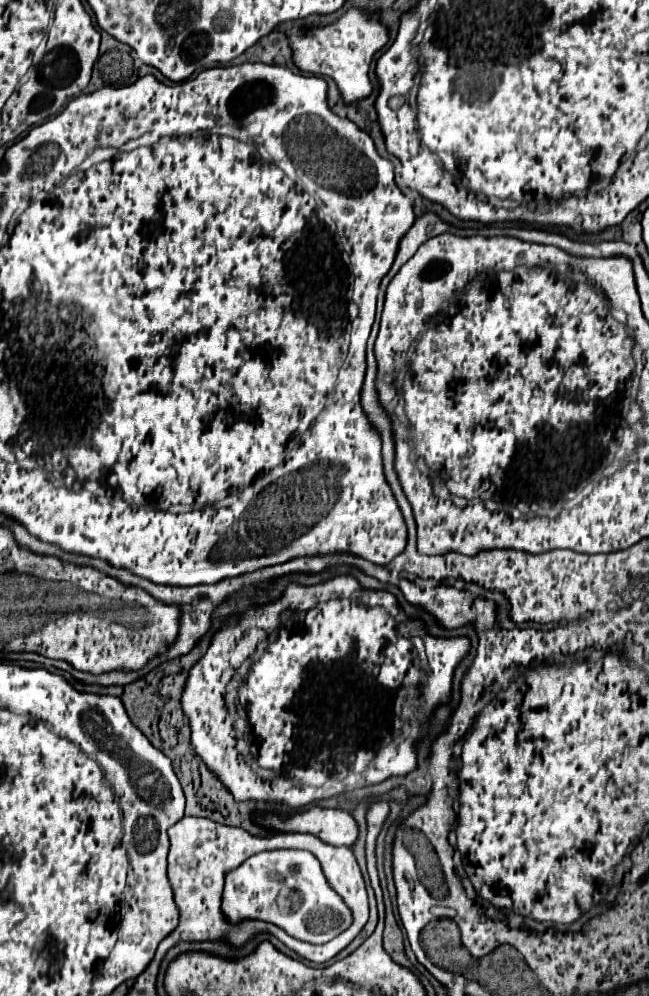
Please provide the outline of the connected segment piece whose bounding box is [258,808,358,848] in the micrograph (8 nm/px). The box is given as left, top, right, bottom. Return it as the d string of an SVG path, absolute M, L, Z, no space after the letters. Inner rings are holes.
M312 808L292 818L264 816L258 818L258 824L272 826L278 832L308 832L328 844L348 846L348 848L352 848L354 842L358 840L358 824L352 818L352 814L344 810Z

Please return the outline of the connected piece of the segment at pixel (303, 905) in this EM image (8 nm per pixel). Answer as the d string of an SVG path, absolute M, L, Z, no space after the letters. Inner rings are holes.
M270 850L254 854L226 876L222 904L226 918L232 922L258 918L272 922L284 928L292 938L310 944L326 944L352 924L352 910L326 882L316 856L304 850Z

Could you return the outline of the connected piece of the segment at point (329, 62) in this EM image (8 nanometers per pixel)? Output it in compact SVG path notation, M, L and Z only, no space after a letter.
M350 8L340 20L336 20L330 26L314 30L298 30L292 32L290 36L296 66L310 74L322 74L334 78L346 104L362 100L372 92L372 84L368 80L368 66L376 50L380 50L388 42L388 30L380 24L376 14L366 16L364 12Z

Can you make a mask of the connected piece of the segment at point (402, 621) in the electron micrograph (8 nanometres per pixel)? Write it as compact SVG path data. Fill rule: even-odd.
M342 574L312 586L292 582L278 600L272 600L264 606L254 606L254 604L248 606L246 612L230 617L212 636L206 654L188 672L188 680L182 690L182 710L190 720L190 742L194 752L204 760L208 770L224 784L224 788L234 796L236 802L262 800L262 802L278 802L290 808L300 808L300 806L324 800L328 796L332 798L334 788L336 788L336 794L344 794L356 788L380 784L390 776L406 776L408 772L416 770L416 743L426 734L429 718L434 710L440 704L450 702L454 670L456 670L456 664L460 664L468 656L470 638L468 636L442 638L442 636L430 636L428 632L424 632L425 651L429 664L424 676L424 670L420 668L418 652L410 640L411 621L400 608L394 607L398 607L398 602L390 592L362 590L360 582L352 574ZM290 606L294 610L306 610L306 614L302 622L284 626L279 616ZM262 640L266 640L266 644L250 664L250 677L248 682L240 688L237 704L237 714L240 717L244 714L244 720L248 722L248 732L244 734L248 742L248 754L244 754L248 758L246 760L248 764L246 764L244 756L236 752L236 738L232 732L234 718L224 710L224 686L236 674L236 668L246 658L252 656L256 644L260 644ZM416 698L424 701L418 709L408 701L414 701ZM398 734L402 738L400 742L394 740Z

